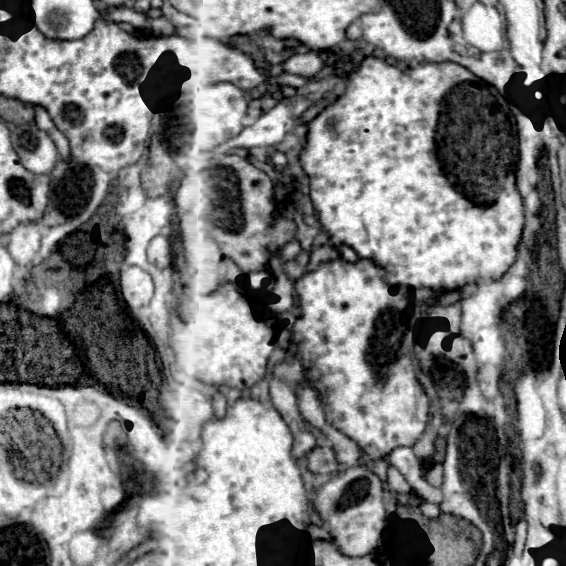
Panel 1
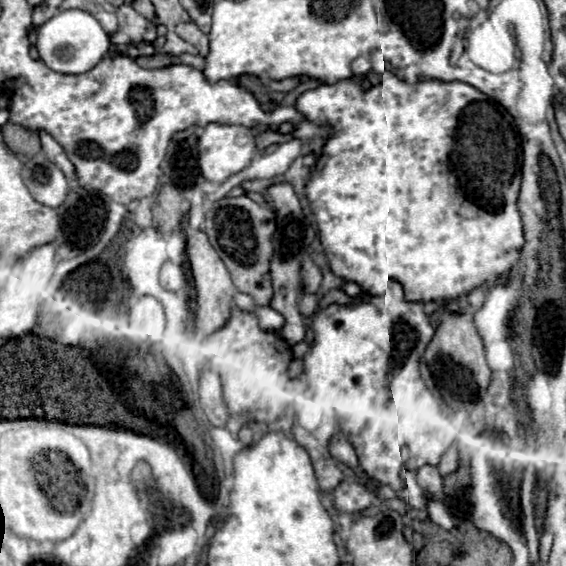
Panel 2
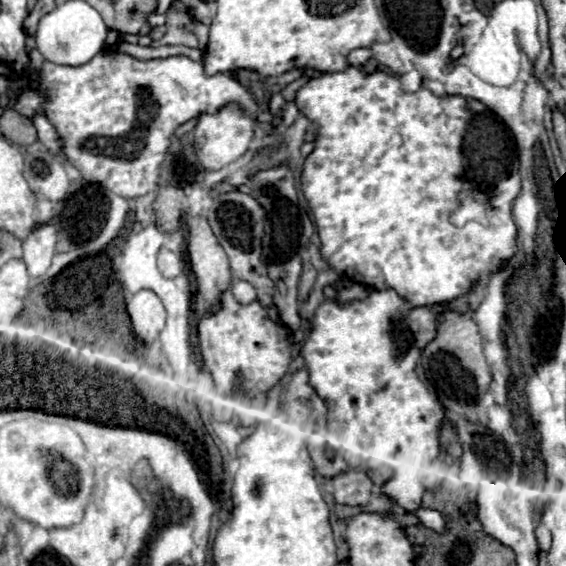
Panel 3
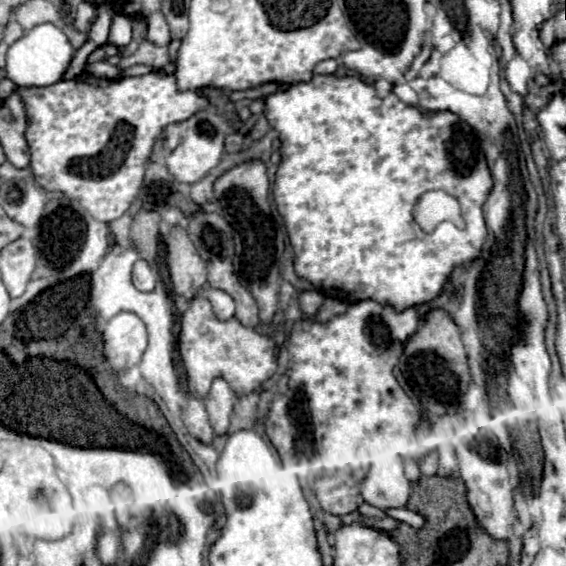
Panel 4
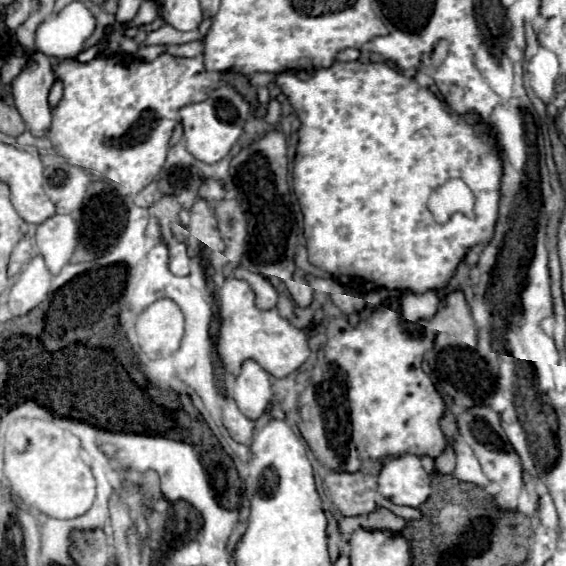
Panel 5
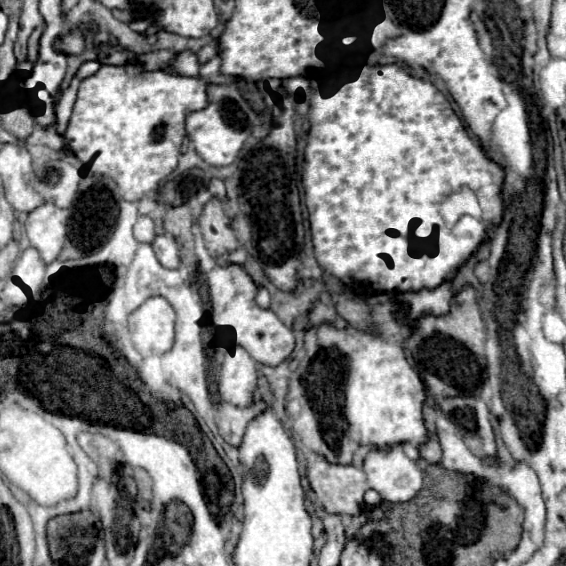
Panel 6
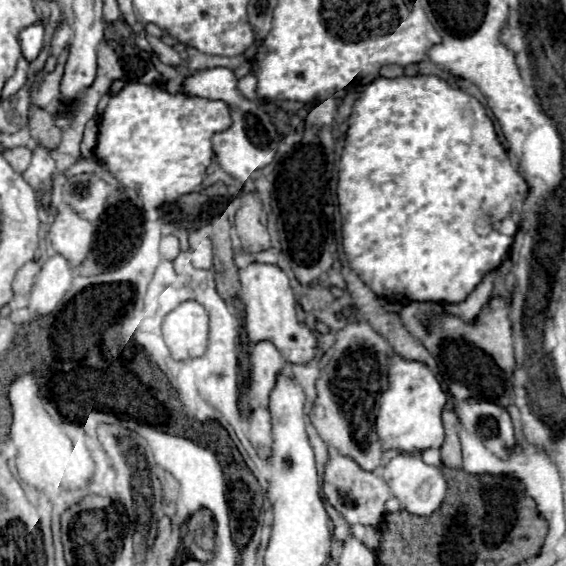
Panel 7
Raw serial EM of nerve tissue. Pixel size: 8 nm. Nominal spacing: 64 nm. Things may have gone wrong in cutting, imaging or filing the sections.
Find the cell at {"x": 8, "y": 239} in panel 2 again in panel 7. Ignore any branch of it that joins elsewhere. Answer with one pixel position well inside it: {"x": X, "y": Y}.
{"x": 40, "y": 174}

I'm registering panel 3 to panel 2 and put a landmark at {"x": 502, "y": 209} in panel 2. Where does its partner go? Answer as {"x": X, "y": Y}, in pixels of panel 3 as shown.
{"x": 502, "y": 218}

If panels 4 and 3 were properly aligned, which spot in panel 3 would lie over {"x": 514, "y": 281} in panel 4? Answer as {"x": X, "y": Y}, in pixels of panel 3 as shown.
{"x": 536, "y": 279}

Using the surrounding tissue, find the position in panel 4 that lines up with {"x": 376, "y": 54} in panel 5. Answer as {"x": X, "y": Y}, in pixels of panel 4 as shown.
{"x": 351, "y": 66}

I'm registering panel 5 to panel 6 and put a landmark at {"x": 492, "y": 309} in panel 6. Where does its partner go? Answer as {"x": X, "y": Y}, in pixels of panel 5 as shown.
{"x": 481, "y": 305}

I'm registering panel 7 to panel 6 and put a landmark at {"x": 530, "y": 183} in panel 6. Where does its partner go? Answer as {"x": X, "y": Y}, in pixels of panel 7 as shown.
{"x": 565, "y": 200}

